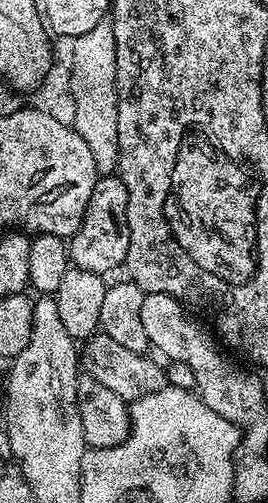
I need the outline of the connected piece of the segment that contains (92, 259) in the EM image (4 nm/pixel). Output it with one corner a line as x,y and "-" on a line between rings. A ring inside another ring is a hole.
119,176
98,177
95,192
87,204
82,223
72,237
68,239
69,261
78,270
95,272
102,276
108,270
124,267
129,243
127,228
127,188

